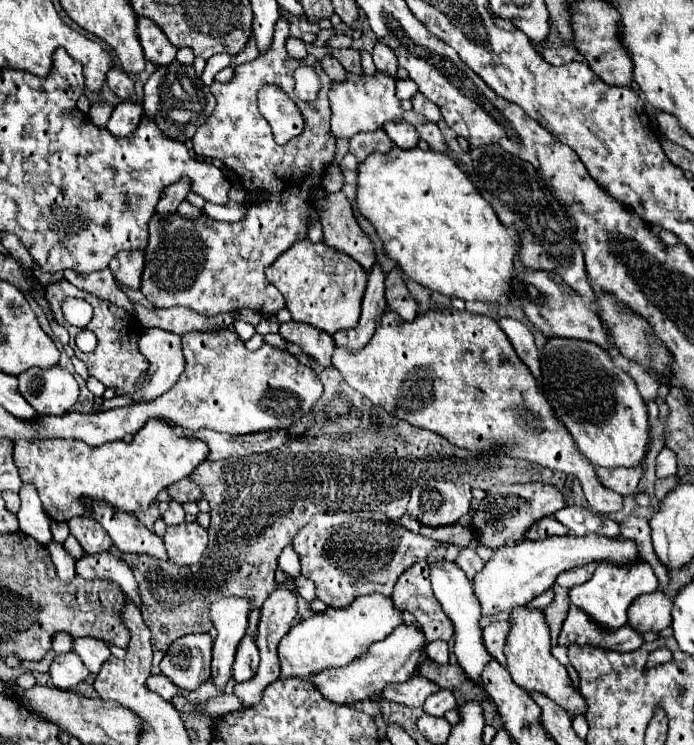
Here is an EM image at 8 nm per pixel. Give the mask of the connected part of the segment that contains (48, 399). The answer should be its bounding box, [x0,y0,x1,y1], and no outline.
[18,365,78,415]

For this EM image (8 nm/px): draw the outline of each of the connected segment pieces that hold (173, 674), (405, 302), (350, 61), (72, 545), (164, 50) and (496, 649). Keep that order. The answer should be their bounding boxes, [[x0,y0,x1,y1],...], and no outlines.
[[160,633,212,691],[386,267,418,321],[332,49,364,75],[63,535,84,559],[138,17,176,65],[482,621,508,665]]

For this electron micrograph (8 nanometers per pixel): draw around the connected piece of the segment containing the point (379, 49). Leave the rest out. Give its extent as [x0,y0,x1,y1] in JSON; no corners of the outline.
[372,41,398,79]

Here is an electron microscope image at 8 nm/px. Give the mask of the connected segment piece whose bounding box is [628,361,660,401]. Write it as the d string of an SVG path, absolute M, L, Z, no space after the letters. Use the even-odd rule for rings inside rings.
M630 361L630 363L628 363L628 375L636 381L636 385L638 385L640 395L644 397L644 401L652 401L652 399L656 399L660 381L658 381L652 373L648 373L642 365Z

